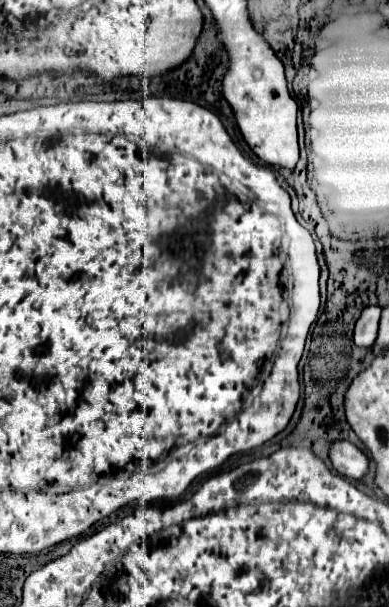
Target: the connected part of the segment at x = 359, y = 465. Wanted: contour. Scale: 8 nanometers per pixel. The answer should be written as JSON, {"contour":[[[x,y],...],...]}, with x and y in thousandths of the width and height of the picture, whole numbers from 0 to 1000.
{"contour":[[[856,727],[846,736],[856,773],[882,786],[928,789],[943,776],[943,753],[897,727]]]}

